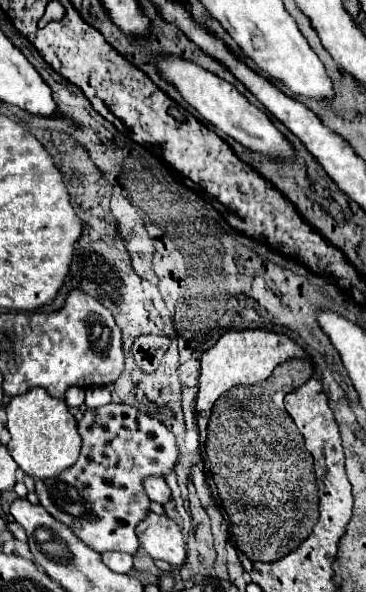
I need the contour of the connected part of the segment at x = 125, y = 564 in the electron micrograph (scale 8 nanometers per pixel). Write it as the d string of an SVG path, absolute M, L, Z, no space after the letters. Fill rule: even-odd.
M103 552L101 556L103 556L103 562L105 562L113 572L127 574L127 572L133 568L131 554L125 554L125 552Z

